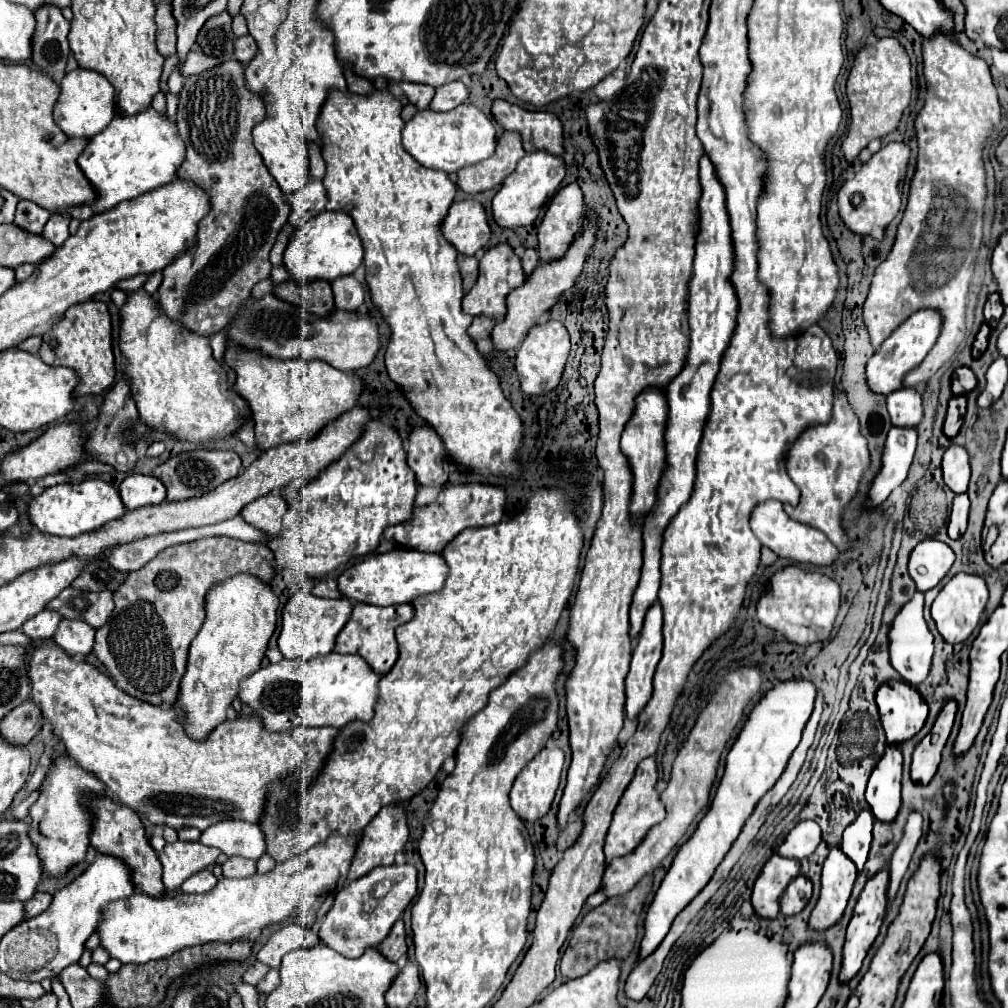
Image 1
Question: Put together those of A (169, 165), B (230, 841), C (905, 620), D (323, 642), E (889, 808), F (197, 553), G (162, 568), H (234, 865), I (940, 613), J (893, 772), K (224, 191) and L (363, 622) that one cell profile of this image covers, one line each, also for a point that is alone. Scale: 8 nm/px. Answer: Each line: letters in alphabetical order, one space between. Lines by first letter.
A
B
C
D
E J
F G
H
I
K
L

